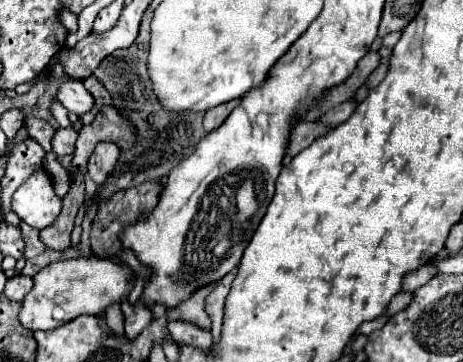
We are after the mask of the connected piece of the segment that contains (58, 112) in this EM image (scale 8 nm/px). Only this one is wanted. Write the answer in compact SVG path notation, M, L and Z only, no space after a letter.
M52 101L50 107L48 107L48 111L50 111L52 117L60 123L60 127L68 127L68 125L70 125L70 121L68 121L68 111L64 111L64 107L62 107L58 101Z

